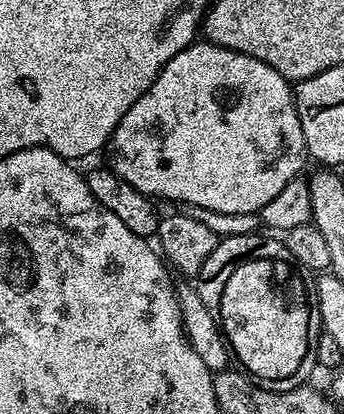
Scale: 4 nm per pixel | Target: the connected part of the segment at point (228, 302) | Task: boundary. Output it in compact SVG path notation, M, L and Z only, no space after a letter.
M260 234L221 238L214 253L206 257L206 265L202 265L195 289L202 297L202 305L206 305L218 321L231 362L238 370L262 389L285 391L305 386L311 380L308 378L312 371L317 370L316 350L322 333L317 276L305 269L279 238Z

